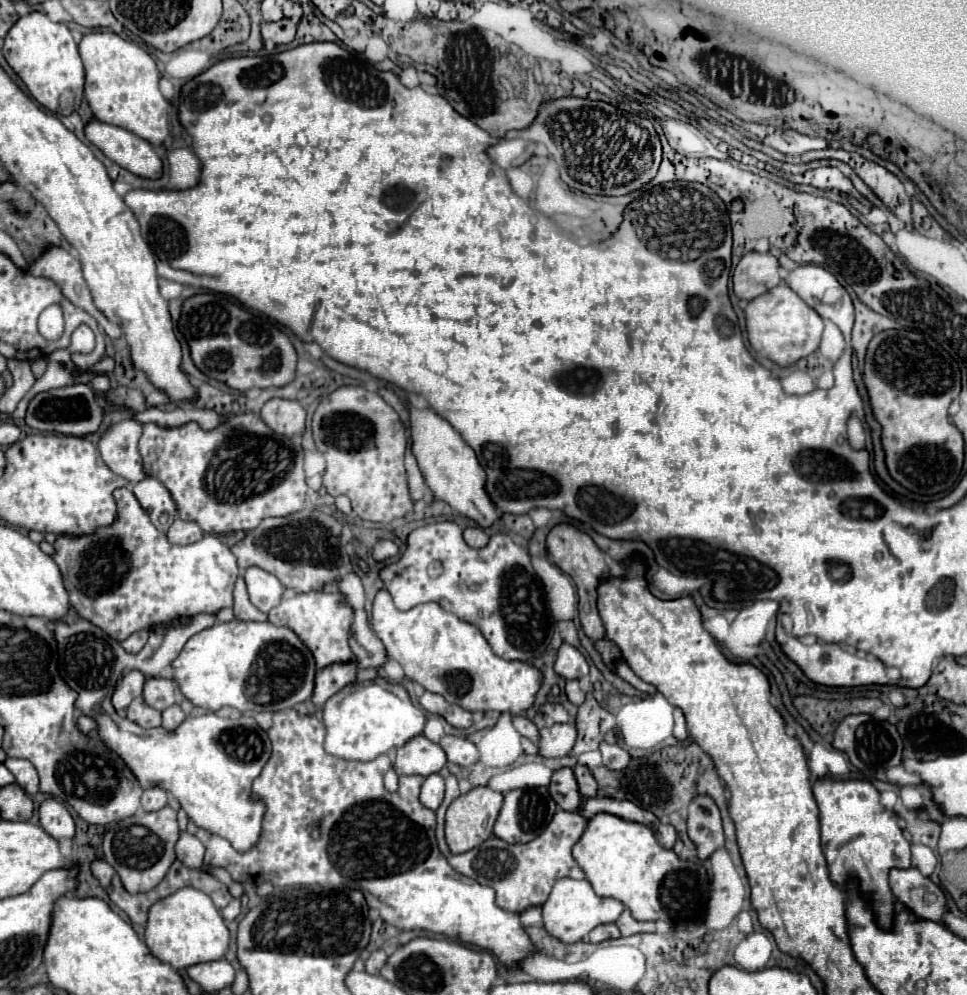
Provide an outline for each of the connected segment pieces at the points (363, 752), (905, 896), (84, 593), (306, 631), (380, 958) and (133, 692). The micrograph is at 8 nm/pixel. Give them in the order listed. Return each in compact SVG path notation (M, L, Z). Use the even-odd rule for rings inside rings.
M385 679L355 683L341 689L323 705L323 723L327 727L325 751L339 759L369 761L421 735L425 719L423 709L411 703L403 685L393 685Z
M893 869L889 875L895 901L915 917L925 921L943 923L945 893L929 877L923 877L919 869Z
M123 487L113 495L117 499L119 517L111 527L99 527L93 535L83 535L79 539L59 535L55 541L53 559L63 573L63 583L69 591L71 605L83 619L101 627L111 639L121 643L131 633L151 629L169 619L193 617L199 613L219 613L225 607L233 607L233 589L239 577L239 567L229 545L215 535L205 535L201 541L183 547L173 545L167 541L167 535L149 521L131 489Z
M311 591L283 599L273 611L269 611L269 621L273 625L293 629L297 637L311 649L317 669L325 669L333 663L353 661L353 651L349 647L353 607L347 605L347 599L341 595L341 591Z
M381 949L373 951L373 953L369 955L369 959L365 961L365 965L367 965L367 971L369 971L371 975L377 975L377 973L381 971L381 967L385 965L385 959L387 959L385 951L381 951Z
M129 671L119 681L119 685L117 685L115 693L113 693L113 707L117 711L127 709L129 703L143 693L143 683L145 683L145 675L141 671Z

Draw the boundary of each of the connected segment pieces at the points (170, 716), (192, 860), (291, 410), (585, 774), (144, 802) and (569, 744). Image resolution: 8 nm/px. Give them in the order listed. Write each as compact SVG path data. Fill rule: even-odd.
M171 705L169 709L163 711L163 727L169 729L169 731L179 727L183 723L183 719L185 719L185 713L181 711L179 705Z
M181 833L175 851L177 851L177 859L181 863L185 863L185 867L189 867L189 869L203 869L205 847L203 847L203 843L197 837L193 837L189 833Z
M271 399L261 409L261 419L279 435L295 435L305 431L305 409L291 399Z
M577 765L573 771L575 771L577 783L579 783L581 797L583 797L583 799L595 797L595 795L597 795L597 781L595 781L595 777L591 775L591 771L587 769L587 765Z
M161 787L145 789L141 795L141 807L143 811L157 811L167 805L167 791Z
M559 723L553 727L539 729L539 753L543 757L565 757L573 749L577 739L577 727L573 723Z

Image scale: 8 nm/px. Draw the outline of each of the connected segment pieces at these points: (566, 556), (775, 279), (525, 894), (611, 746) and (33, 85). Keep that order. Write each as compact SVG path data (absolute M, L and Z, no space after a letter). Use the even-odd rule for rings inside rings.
M559 523L559 525L555 525L555 527L549 531L549 535L547 535L547 553L549 553L551 561L553 561L563 573L567 573L567 575L575 581L575 585L577 585L577 595L579 595L579 619L581 619L581 627L583 627L583 631L587 633L587 637L597 645L603 661L605 661L609 667L613 667L611 661L613 661L615 657L619 657L621 653L619 653L619 649L617 649L615 643L603 639L603 637L605 637L605 629L603 629L601 617L599 617L597 607L595 607L599 579L601 579L601 577L603 577L603 579L609 579L609 567L607 567L607 563L605 563L605 559L603 559L603 555L601 555L601 549L595 545L595 541L593 541L587 533L579 531L575 525L571 525L571 523Z
M747 253L733 273L733 291L739 299L753 301L781 283L779 261L771 253Z
M449 775L445 779L445 799L437 809L437 843L439 843L439 851L445 855L445 859L449 861L449 865L459 871L465 877L475 879L481 885L489 885L495 889L497 897L497 905L505 911L513 911L513 913L521 913L527 907L533 905L543 905L555 885L557 879L563 877L571 877L571 879L585 879L585 873L581 871L581 867L577 865L577 861L573 859L573 845L577 843L577 839L581 839L581 835L585 833L587 827L587 819L581 817L579 813L569 813L559 809L549 827L533 841L525 843L525 845L511 845L505 843L503 839L491 837L485 843L481 843L479 847L459 853L459 855L451 855L447 843L445 843L445 835L443 835L443 819L445 819L445 811L451 805L453 799L459 797L459 787L457 787L457 779L453 775Z
M603 741L599 751L603 755L603 765L613 769L613 771L621 771L621 769L625 769L629 765L629 759L631 759L629 753L623 747L619 747L617 743L605 743Z
M33 11L33 13L29 13L29 15L21 17L21 19L11 27L9 35L5 37L5 45L3 45L3 49L1 49L1 51L3 51L3 57L5 57L7 63L9 63L9 67L11 67L11 69L19 75L19 79L27 85L29 93L31 93L45 109L49 109L49 111L53 111L53 113L61 113L59 95L61 95L65 89L75 91L75 95L79 97L79 101L83 99L85 69L83 69L83 63L81 63L81 57L79 57L78 44L81 42L88 29L77 23L73 24L73 22L71 25L77 25L79 29L69 27L68 23L53 23L45 13Z

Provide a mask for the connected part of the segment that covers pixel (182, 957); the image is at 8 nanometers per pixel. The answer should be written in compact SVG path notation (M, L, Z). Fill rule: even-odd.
M183 887L181 891L169 895L169 903L167 899L159 899L149 909L145 945L149 947L151 955L179 971L195 963L221 959L229 947L229 929L225 927L225 921L219 909L215 909L209 895L193 887Z

